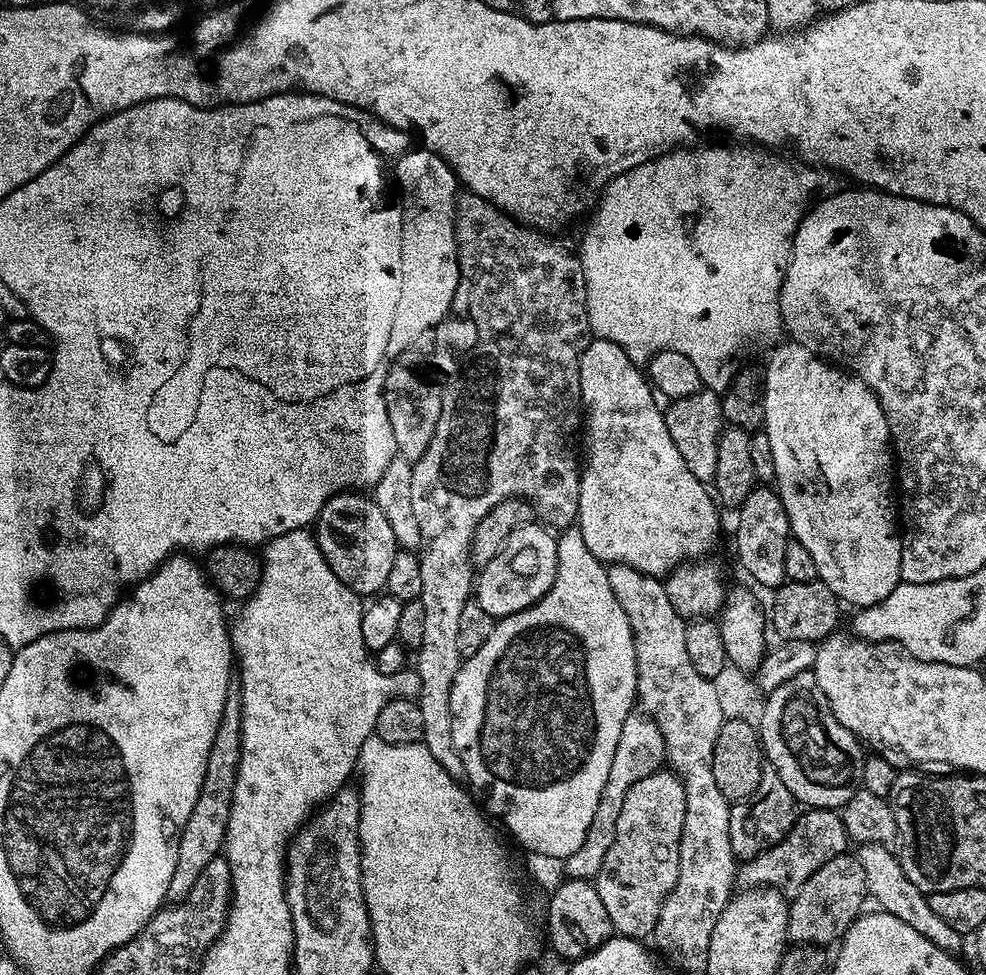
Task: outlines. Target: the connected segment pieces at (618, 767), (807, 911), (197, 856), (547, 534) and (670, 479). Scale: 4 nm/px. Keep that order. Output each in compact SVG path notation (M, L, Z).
M630 714L622 726L622 734L618 734L618 750L614 750L614 762L610 762L610 774L606 778L606 786L602 786L602 798L598 802L594 822L590 822L590 830L586 832L586 842L582 842L582 846L563 861L563 875L567 879L588 880L596 877L602 866L602 858L606 858L606 850L610 850L614 842L614 830L618 830L618 814L622 814L622 802L626 802L630 786L661 771L665 760L662 730L658 730L656 723L647 716Z
M845 854L830 858L822 870L814 870L802 887L795 889L788 910L788 939L793 945L835 945L856 921L869 899L866 870L862 870L855 855Z
M234 682L226 694L222 722L218 722L218 734L214 734L214 746L210 746L210 758L206 762L206 778L202 778L202 790L198 790L198 802L194 802L194 810L190 810L190 818L186 818L186 826L180 830L178 866L174 866L174 878L170 878L169 897L188 896L194 882L198 882L202 870L206 870L211 860L221 855L241 754L242 698L240 697L240 685Z
M533 522L517 530L507 546L489 564L479 569L474 600L493 618L513 616L537 604L552 589L558 570L557 537L547 527Z
M589 339L580 363L580 399L586 417L588 457L585 455L582 460L576 518L586 550L605 566L625 564L655 578L707 557L720 536L717 501L713 493L686 470L682 454L678 454L670 438L664 412L656 405L657 393L641 365L635 364L618 342Z

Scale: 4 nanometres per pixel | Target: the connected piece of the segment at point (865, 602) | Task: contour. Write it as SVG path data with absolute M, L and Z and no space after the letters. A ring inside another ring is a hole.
M781 343L771 353L768 369L762 372L762 430L768 435L774 454L775 491L780 493L780 501L788 515L791 535L806 548L806 554L814 558L814 566L818 566L819 583L825 584L845 605L853 604L853 609L881 604L902 582L900 571L904 553L902 528L896 525L898 496L894 491L894 449L888 435L886 414L882 414L876 395L859 378L821 360L806 350L806 346L787 343Z

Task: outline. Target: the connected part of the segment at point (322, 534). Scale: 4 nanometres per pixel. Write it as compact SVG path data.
M337 494L324 503L316 518L314 535L321 555L345 588L357 597L372 598L384 588L386 578L390 578L390 566L394 566L398 545L375 499L352 495L356 494Z

